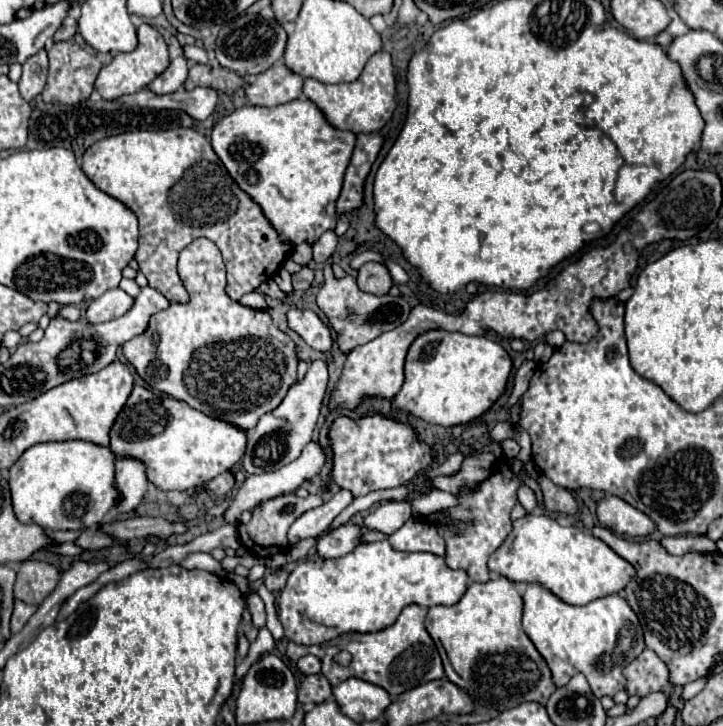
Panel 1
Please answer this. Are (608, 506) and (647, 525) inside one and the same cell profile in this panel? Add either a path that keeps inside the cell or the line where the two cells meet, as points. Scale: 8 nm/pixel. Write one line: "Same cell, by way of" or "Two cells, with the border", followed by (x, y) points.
Same cell, by way of (628, 511)

